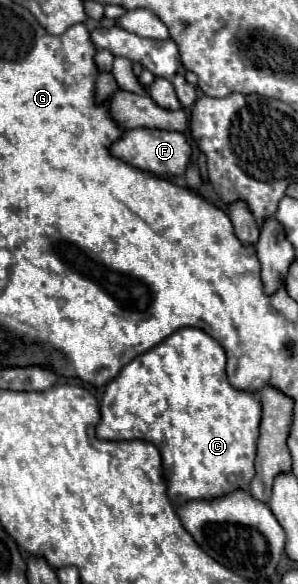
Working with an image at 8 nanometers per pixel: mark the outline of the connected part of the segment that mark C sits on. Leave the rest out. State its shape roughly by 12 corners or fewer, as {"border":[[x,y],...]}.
{"border":[[185,327],[107,383],[97,439],[153,443],[175,507],[247,489],[261,403]]}

